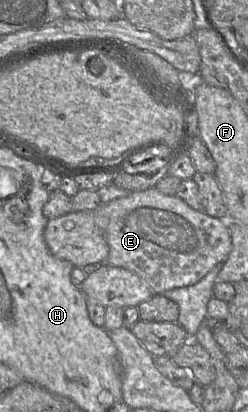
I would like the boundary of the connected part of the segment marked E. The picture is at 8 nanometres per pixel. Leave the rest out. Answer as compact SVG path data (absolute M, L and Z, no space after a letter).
M155 187L131 192L126 197L101 204L94 210L94 220L102 229L109 246L108 257L103 264L134 272L155 294L196 284L214 267L224 263L232 248L226 220L219 220L194 210L177 196L167 196Z

